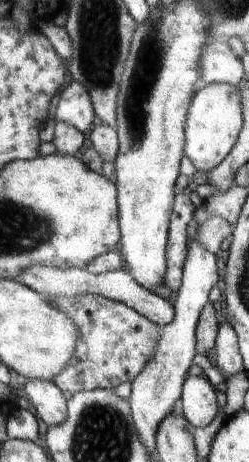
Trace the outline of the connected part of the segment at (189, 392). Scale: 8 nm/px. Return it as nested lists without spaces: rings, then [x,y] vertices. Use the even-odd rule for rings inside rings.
[[[189,376],[184,380],[180,394],[181,408],[192,427],[207,427],[217,416],[219,406],[215,396],[215,388],[205,378]]]

